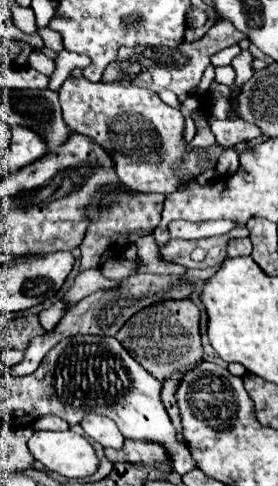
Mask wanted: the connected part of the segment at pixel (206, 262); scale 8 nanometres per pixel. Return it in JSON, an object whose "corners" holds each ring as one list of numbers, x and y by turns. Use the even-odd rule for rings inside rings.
{"corners":[[237,226,229,234,201,238,201,240,169,240,161,248,161,256,169,262,187,266,187,268,211,268,225,262,227,256,227,242,231,238,249,236,246,226]]}

